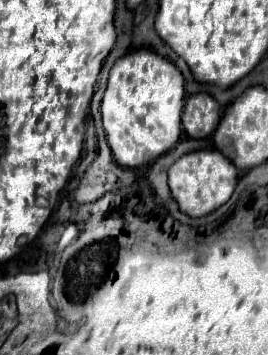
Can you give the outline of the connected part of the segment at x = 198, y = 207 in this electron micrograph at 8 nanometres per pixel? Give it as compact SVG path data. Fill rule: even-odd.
M198 149L182 155L170 169L168 169L168 187L172 191L172 197L178 201L180 211L184 211L190 217L202 217L224 205L238 179L238 169L224 157L222 153L216 153L216 149Z

